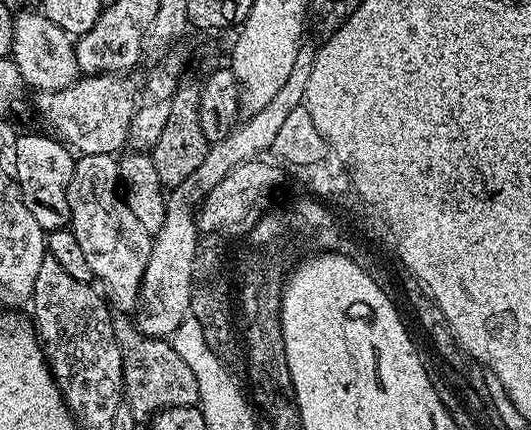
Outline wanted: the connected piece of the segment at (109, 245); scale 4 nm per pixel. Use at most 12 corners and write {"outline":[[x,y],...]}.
{"outline":[[80,155],[73,235],[118,311],[132,311],[153,238],[127,208],[118,159]]}

